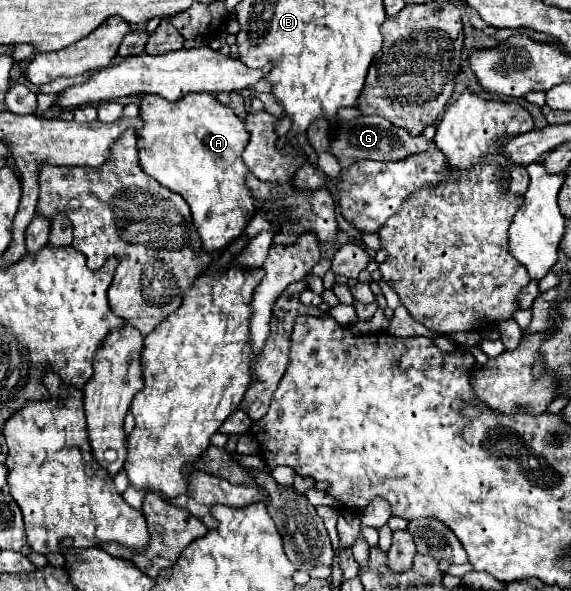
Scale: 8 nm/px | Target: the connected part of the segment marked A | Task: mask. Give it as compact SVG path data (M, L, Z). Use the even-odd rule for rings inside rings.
M191 93L175 103L157 95L141 95L139 119L143 121L137 133L141 169L189 203L203 249L219 255L219 251L243 235L255 213L253 197L245 185L249 169L245 169L241 159L249 141L243 121L231 107L221 105L209 93Z

